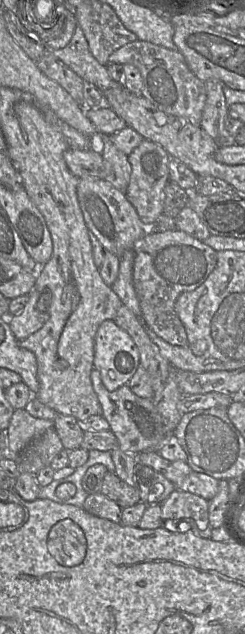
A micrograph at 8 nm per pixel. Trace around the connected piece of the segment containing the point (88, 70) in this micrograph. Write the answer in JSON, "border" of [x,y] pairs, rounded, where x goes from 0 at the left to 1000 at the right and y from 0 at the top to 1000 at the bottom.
{"border":[[[322,32],[286,68],[257,77],[224,77],[196,66],[167,62],[155,52],[114,49],[114,57],[171,69],[196,85],[216,85],[310,114],[347,129],[384,132],[412,144],[457,137],[498,136],[465,128],[441,114],[437,104],[408,101],[376,87],[355,62]]]}

